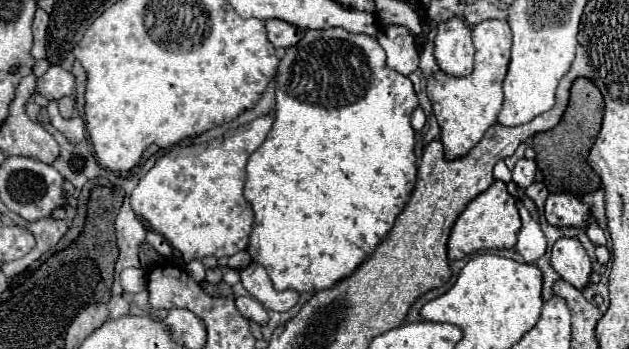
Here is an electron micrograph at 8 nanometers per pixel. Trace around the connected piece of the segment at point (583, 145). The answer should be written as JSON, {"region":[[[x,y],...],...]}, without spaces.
{"region":[[[576,78],[570,90],[570,104],[562,120],[546,132],[532,138],[532,148],[536,150],[536,164],[544,174],[544,184],[550,192],[570,192],[578,198],[600,188],[598,174],[588,164],[588,150],[592,148],[604,116],[604,98],[600,90],[588,78]]]}

